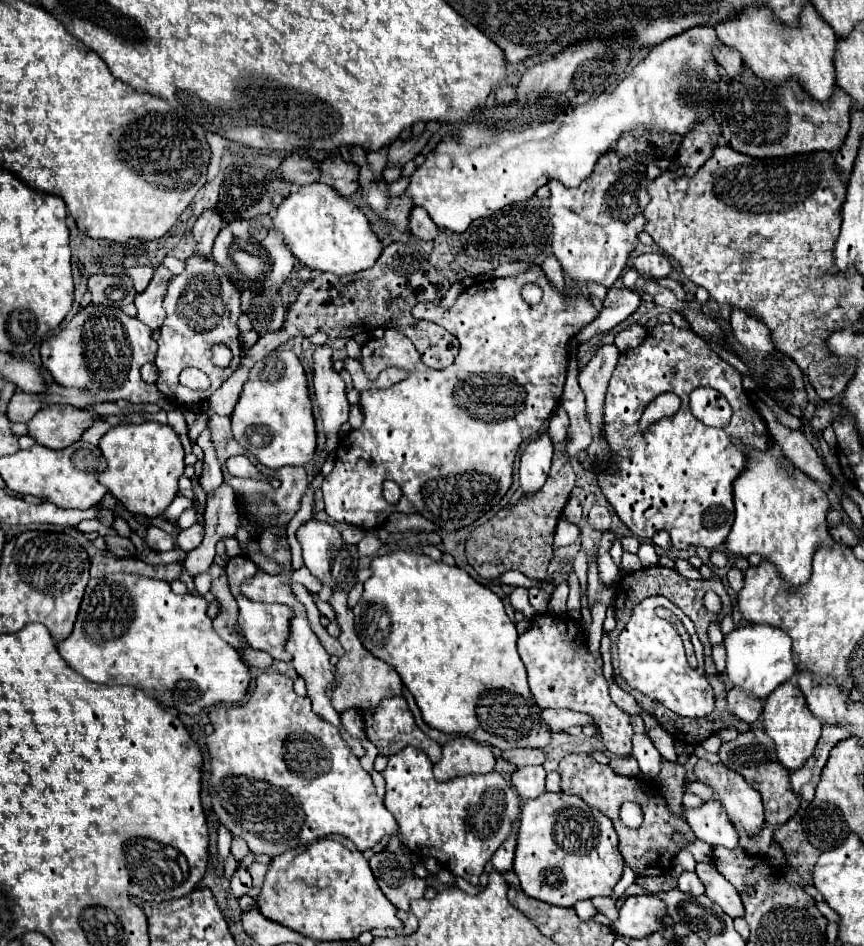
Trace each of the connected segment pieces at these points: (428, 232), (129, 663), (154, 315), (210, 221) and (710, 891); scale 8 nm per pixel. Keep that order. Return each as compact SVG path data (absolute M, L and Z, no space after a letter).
M419 206L413 208L413 212L411 212L409 230L417 240L423 240L423 242L433 242L439 236L439 228L433 224L429 214Z
M111 574L111 576L105 576L105 578L91 578L87 588L85 588L85 596L83 596L77 620L75 620L75 628L73 628L69 638L57 642L57 650L59 650L61 658L77 674L87 678L89 682L97 682L97 684L129 684L129 686L145 690L149 696L157 698L157 702L161 702L161 704L167 702L169 706L175 706L179 712L185 712L185 714L197 714L205 706L213 706L217 702L239 702L245 696L249 680L251 680L249 670L247 670L247 666L241 660L241 654L231 644L227 644L223 638L219 638L219 634L213 630L211 618L207 616L207 602L205 602L205 598L195 596L195 594L177 596L177 594L171 592L167 582L161 582L161 580L155 580L155 578L137 576L137 574Z
M159 266L153 274L153 280L149 282L147 290L135 296L135 306L137 306L137 318L141 322L145 322L149 328L159 328L163 318L165 318L165 310L161 308L161 300L167 292L167 284L173 278L173 274Z
M205 210L193 224L193 240L195 240L195 248L197 254L203 258L211 258L211 248L213 248L213 240L217 238L221 230L221 216L215 210Z
M711 862L699 864L699 878L705 886L705 896L709 896L715 904L723 908L725 914L731 918L743 916L743 904L739 892L717 872L717 868Z

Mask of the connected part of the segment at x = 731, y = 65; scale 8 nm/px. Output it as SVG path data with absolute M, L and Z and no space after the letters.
M723 46L723 50L717 54L717 60L719 60L719 64L721 64L721 66L727 70L727 74L729 74L733 80L741 78L743 62L741 62L739 54L735 54L735 50L731 50L731 48Z

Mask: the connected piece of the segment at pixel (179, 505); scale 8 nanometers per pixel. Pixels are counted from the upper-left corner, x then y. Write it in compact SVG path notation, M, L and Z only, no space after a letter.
M177 494L177 496L175 496L175 500L169 504L169 508L165 510L163 518L165 518L165 520L169 520L169 522L177 522L177 518L181 516L181 512L183 512L183 510L187 510L187 508L191 508L191 506L193 506L193 502L189 502L185 496Z

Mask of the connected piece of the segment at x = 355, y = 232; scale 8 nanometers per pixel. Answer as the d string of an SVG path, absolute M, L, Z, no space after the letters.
M321 182L299 186L291 192L271 214L271 222L293 256L311 270L337 276L353 274L371 268L383 250L383 244L371 230L367 216L355 204L339 196L331 186Z

